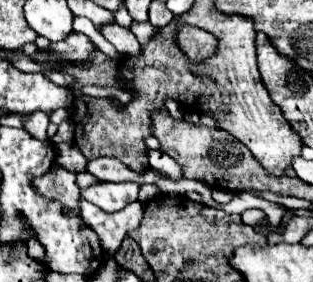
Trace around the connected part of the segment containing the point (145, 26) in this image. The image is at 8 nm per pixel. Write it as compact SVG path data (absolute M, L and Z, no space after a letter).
M133 22L131 24L131 32L139 40L139 44L145 44L145 40L149 40L149 36L153 36L153 32L157 32L157 30L159 28L153 28L149 22Z

